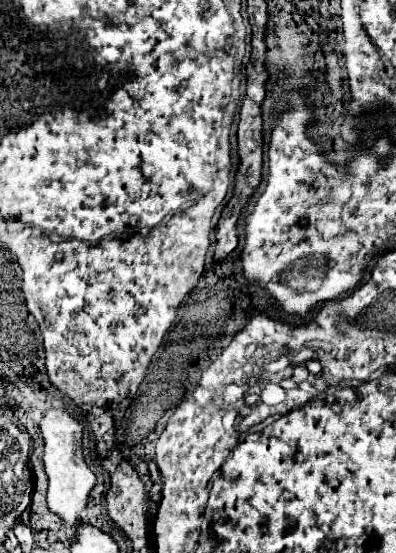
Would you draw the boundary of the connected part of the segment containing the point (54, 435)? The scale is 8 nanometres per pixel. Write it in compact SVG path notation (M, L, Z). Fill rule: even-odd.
M51 409L47 411L41 421L41 435L45 439L45 471L49 477L49 491L47 491L47 505L53 513L57 513L71 529L77 529L83 523L83 511L89 501L89 493L97 483L97 475L89 469L83 459L83 427L65 411L65 409Z

